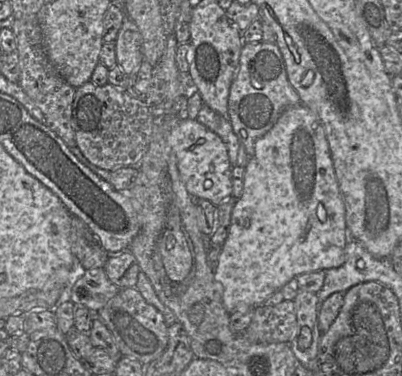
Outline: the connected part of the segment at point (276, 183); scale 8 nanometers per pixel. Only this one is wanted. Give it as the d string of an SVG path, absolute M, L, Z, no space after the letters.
M302 103L287 108L278 118L274 126L255 142L255 153L250 157L244 172L244 184L241 196L235 201L231 212L231 223L228 235L222 244L218 262L214 267L214 279L220 286L222 303L231 314L239 304L248 304L252 307L262 305L265 300L281 288L292 278L302 273L337 268L346 261L346 245L349 233L346 226L345 206L340 194L336 178L329 143L323 126L318 117Z

